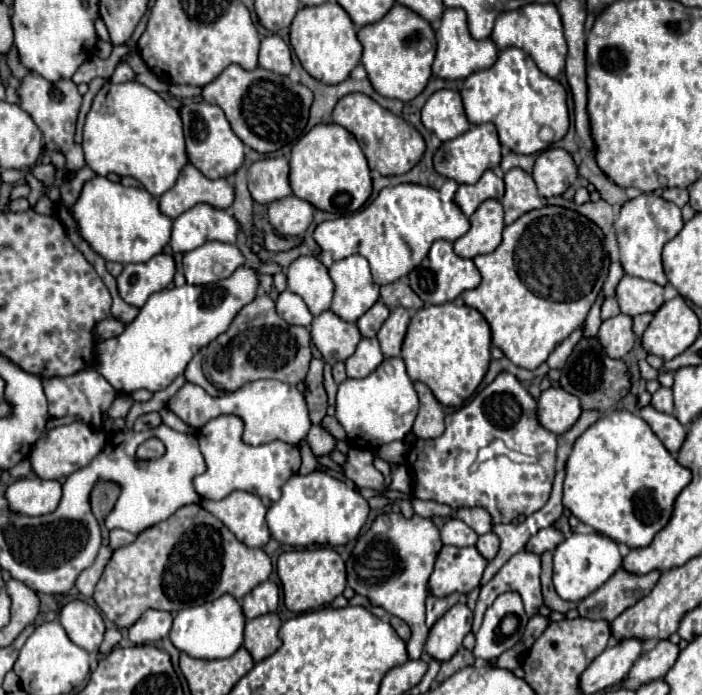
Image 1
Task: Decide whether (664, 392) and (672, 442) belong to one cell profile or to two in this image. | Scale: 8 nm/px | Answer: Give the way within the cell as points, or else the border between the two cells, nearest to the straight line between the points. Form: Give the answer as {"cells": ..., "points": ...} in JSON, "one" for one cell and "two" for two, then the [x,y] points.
{"cells":"two","points":[[650,405],[652,405],[654,409],[662,411],[662,413],[673,414]]}

